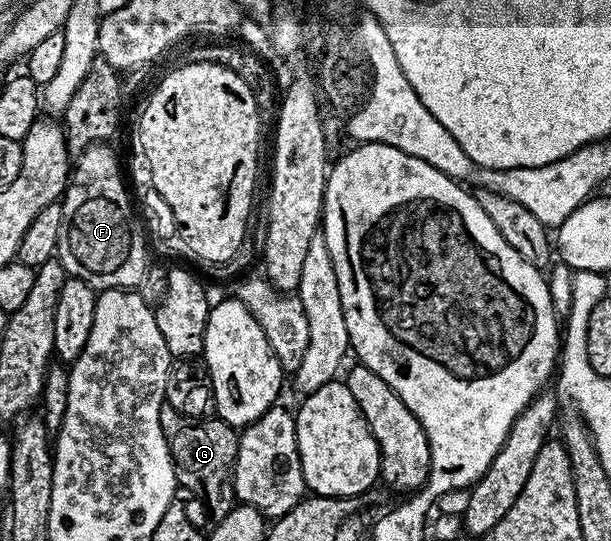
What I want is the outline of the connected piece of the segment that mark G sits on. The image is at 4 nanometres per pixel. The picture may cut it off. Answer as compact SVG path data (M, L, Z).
M165 403L159 414L159 426L163 430L163 438L167 442L167 450L173 459L173 469L177 475L178 485L185 488L193 496L198 496L205 503L207 511L213 515L214 521L227 518L227 514L235 507L235 497L233 494L233 467L237 457L238 429L233 428L226 420L220 418L198 418L195 416L184 416L179 414L169 404Z

